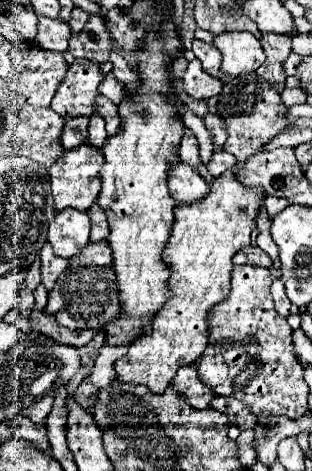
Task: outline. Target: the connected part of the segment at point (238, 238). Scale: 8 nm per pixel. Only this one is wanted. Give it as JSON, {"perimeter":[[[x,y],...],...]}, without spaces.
{"perimeter":[[[234,169],[228,173],[222,173],[210,183],[210,191],[204,199],[196,201],[196,205],[178,205],[174,209],[176,221],[172,227],[170,241],[164,249],[164,261],[170,265],[172,275],[168,279],[170,287],[170,299],[162,305],[162,309],[156,313],[156,319],[152,323],[152,333],[136,339],[128,353],[116,361],[116,379],[128,381],[128,383],[142,383],[152,393],[164,393],[164,389],[174,379],[180,365],[194,363],[208,345],[208,317],[210,309],[218,305],[232,287],[232,257],[242,249],[250,245],[250,235],[254,227],[254,219],[262,207],[262,201],[266,199],[266,193],[262,189],[252,189],[248,185],[240,185],[238,177],[234,175]]]}

